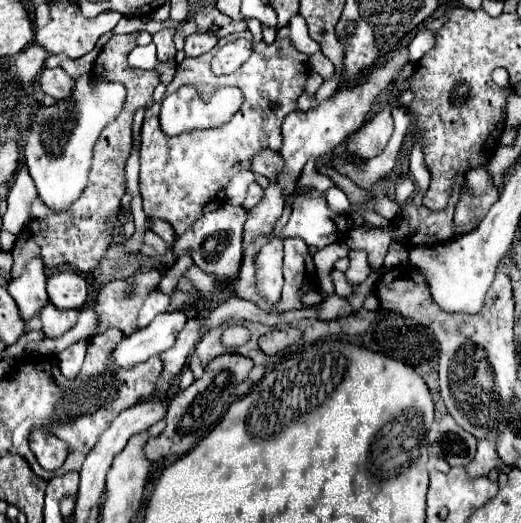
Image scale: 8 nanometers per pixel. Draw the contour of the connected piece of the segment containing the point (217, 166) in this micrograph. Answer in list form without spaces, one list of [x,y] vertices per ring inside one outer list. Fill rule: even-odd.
[[[283,26],[277,30],[277,38],[273,44],[265,44],[255,42],[253,40],[253,54],[251,58],[233,74],[229,76],[215,76],[209,68],[211,58],[213,58],[215,50],[197,56],[197,58],[185,58],[181,64],[177,64],[177,72],[173,82],[167,86],[167,94],[175,92],[177,88],[191,84],[197,88],[199,94],[209,94],[211,90],[217,90],[221,86],[237,86],[243,96],[245,102],[241,106],[241,110],[231,118],[231,122],[223,124],[221,128],[211,128],[211,130],[191,130],[185,132],[181,136],[165,136],[159,128],[159,104],[153,104],[147,108],[145,112],[145,120],[143,120],[143,128],[141,128],[141,172],[139,172],[139,192],[143,198],[143,210],[149,218],[159,218],[165,220],[173,226],[175,236],[185,234],[199,216],[203,216],[205,212],[217,210],[219,206],[223,206],[225,202],[225,186],[229,184],[229,180],[241,172],[241,170],[249,170],[251,168],[251,160],[255,158],[255,154],[259,154],[261,150],[273,150],[279,152],[281,150],[281,122],[283,118],[297,110],[297,98],[303,94],[305,90],[305,80],[309,76],[309,56],[303,52],[297,52],[295,46],[289,40],[289,26]],[[271,104],[277,104],[275,110],[271,110]]]

